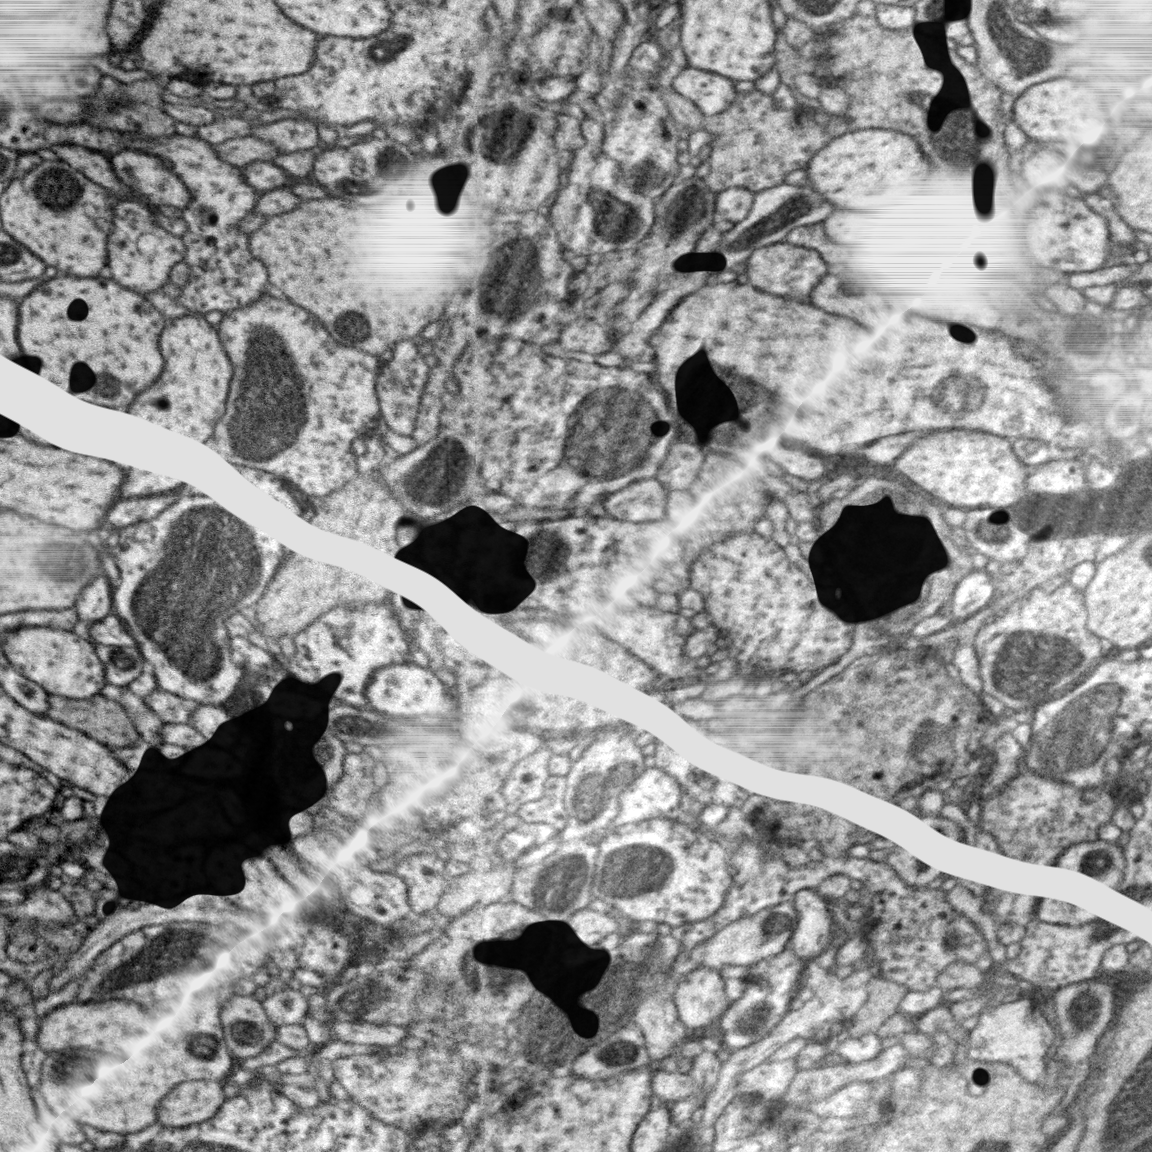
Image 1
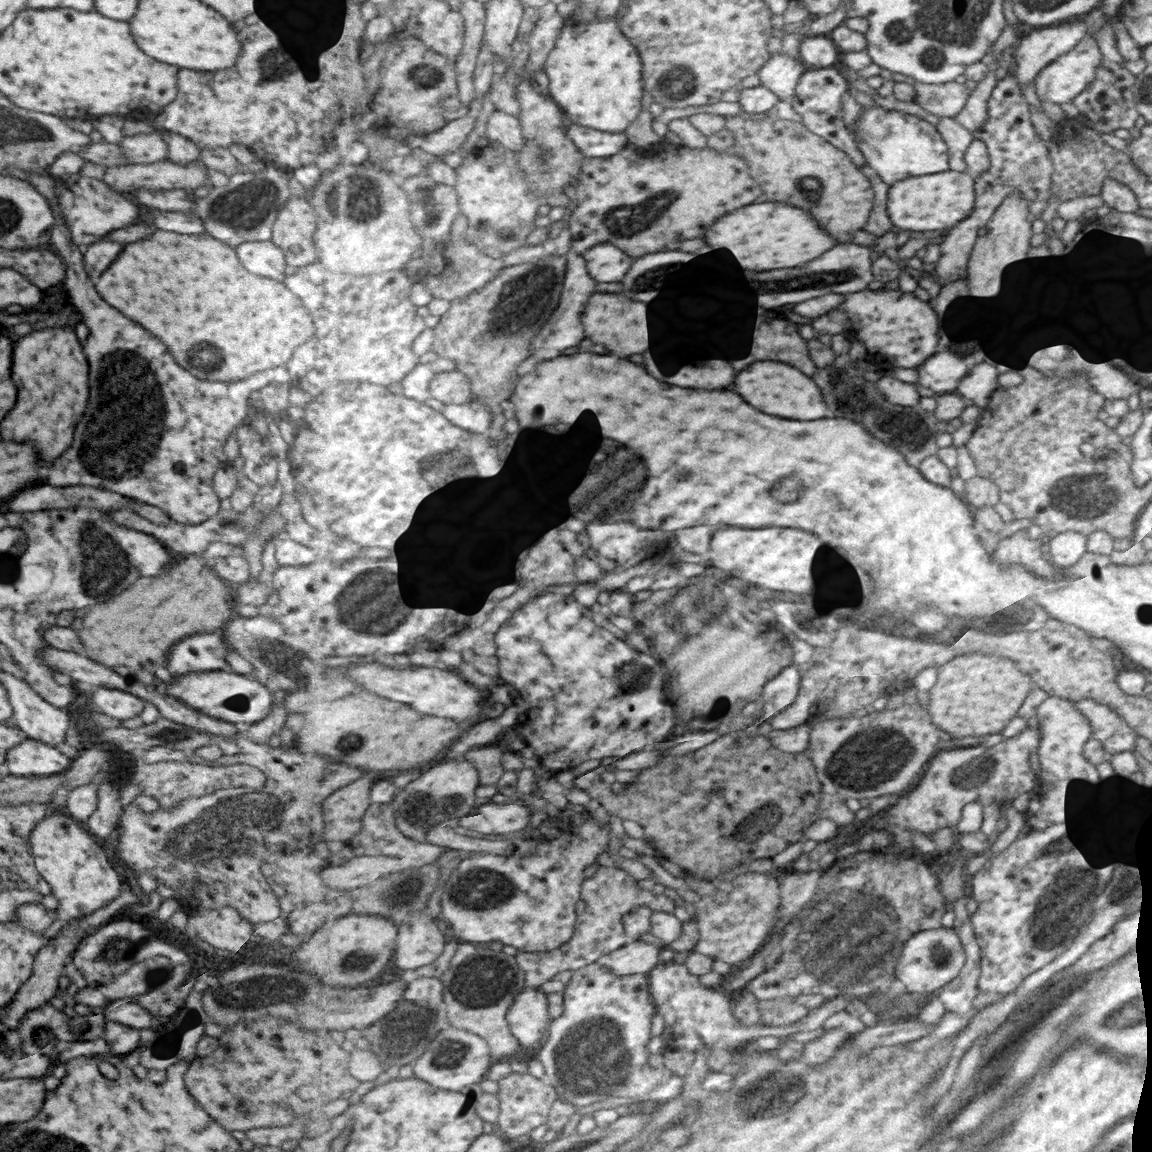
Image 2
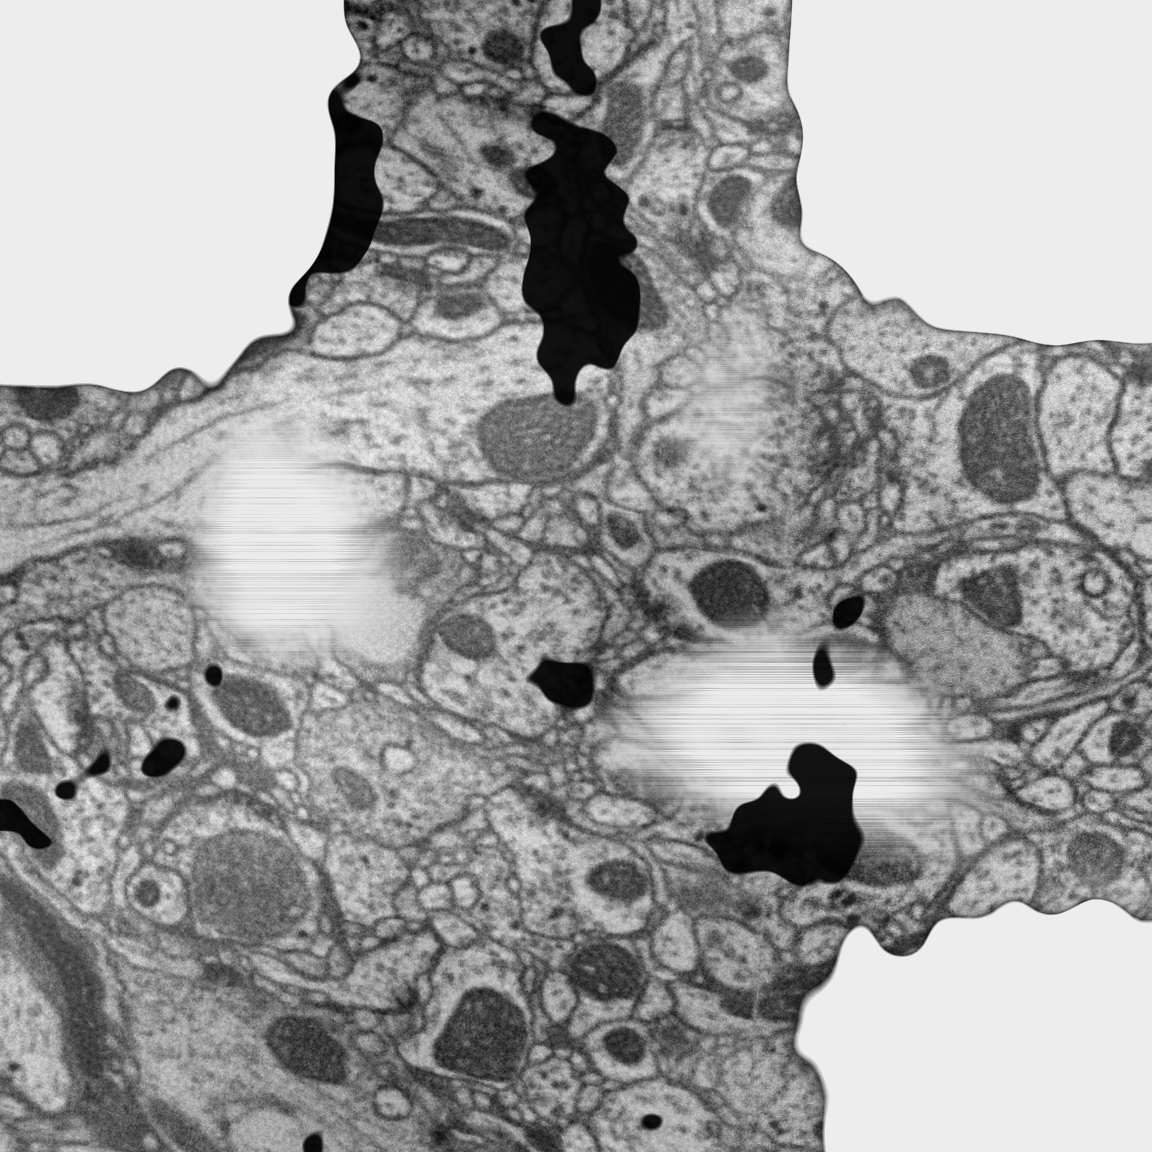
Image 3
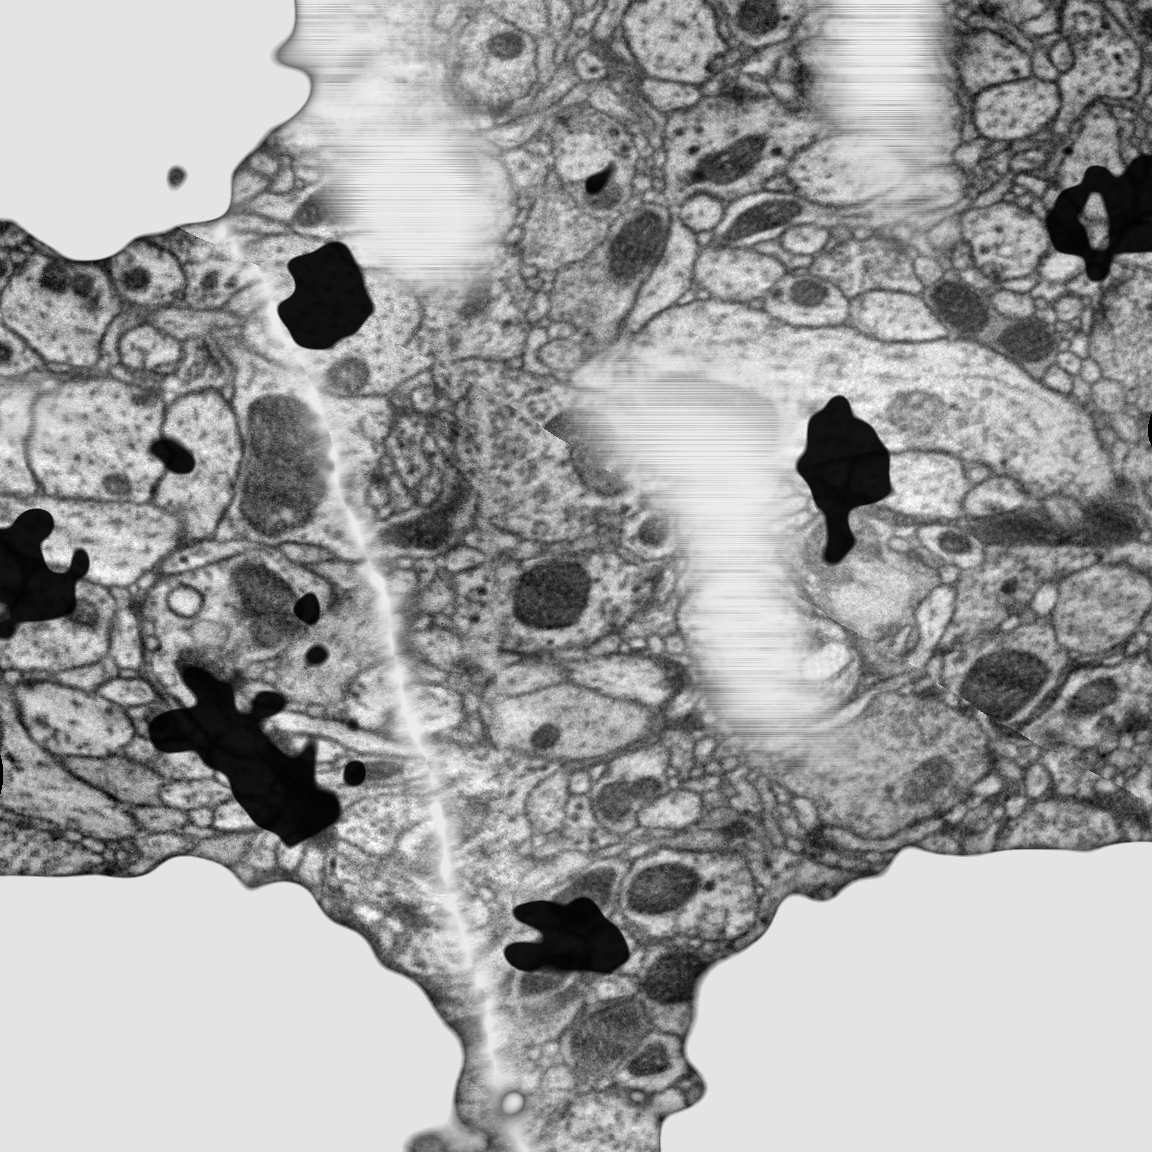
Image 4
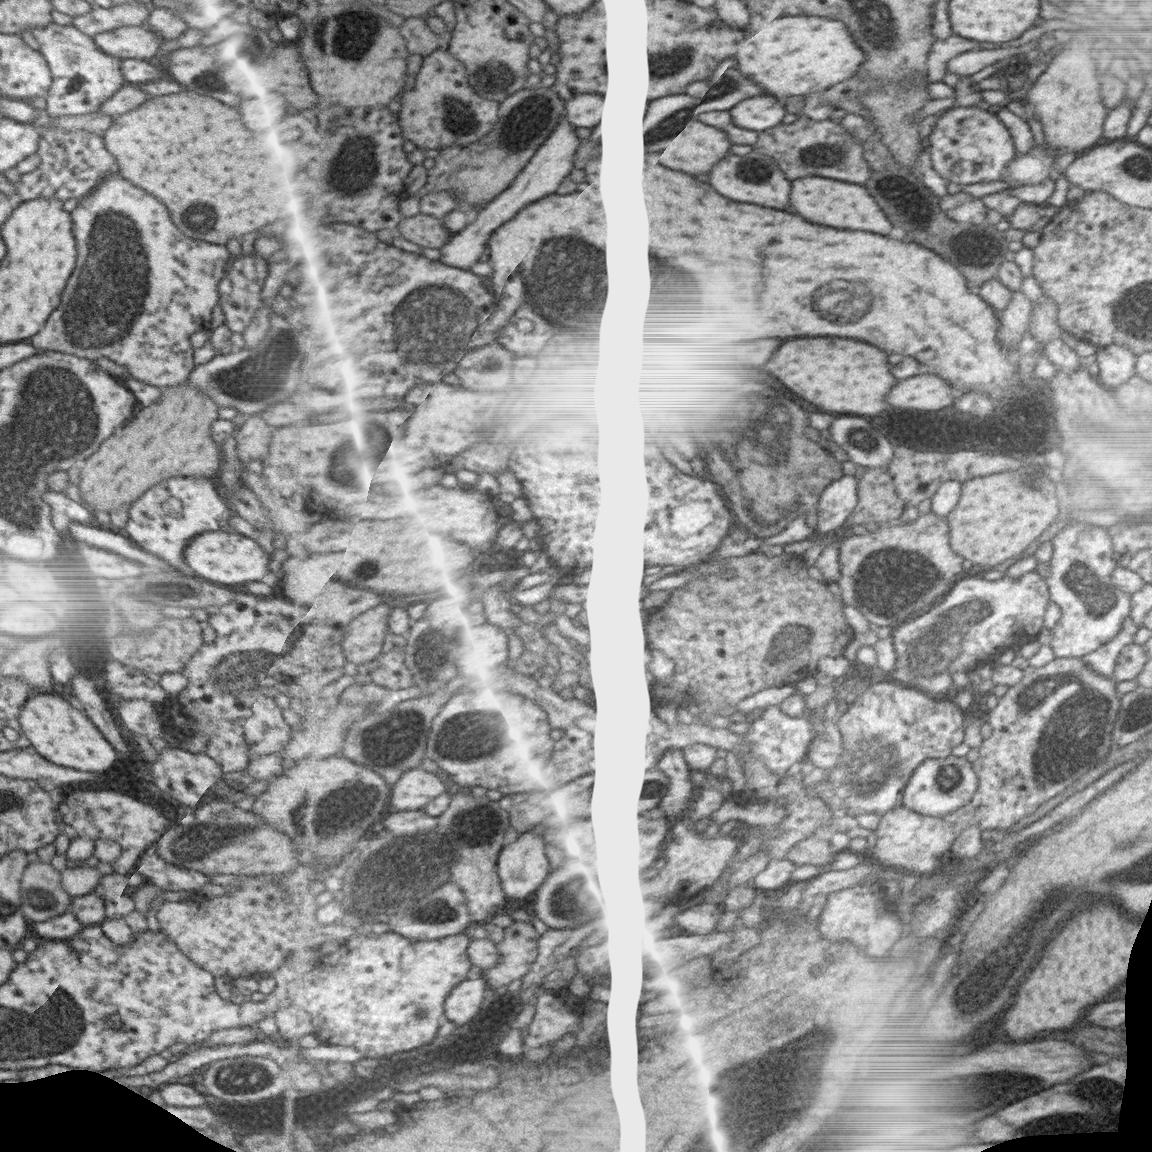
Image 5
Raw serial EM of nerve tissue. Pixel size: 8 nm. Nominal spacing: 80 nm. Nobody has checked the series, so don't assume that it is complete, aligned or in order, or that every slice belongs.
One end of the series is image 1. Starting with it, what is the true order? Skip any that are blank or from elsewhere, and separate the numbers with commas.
1, 5, 4, 2, 3

